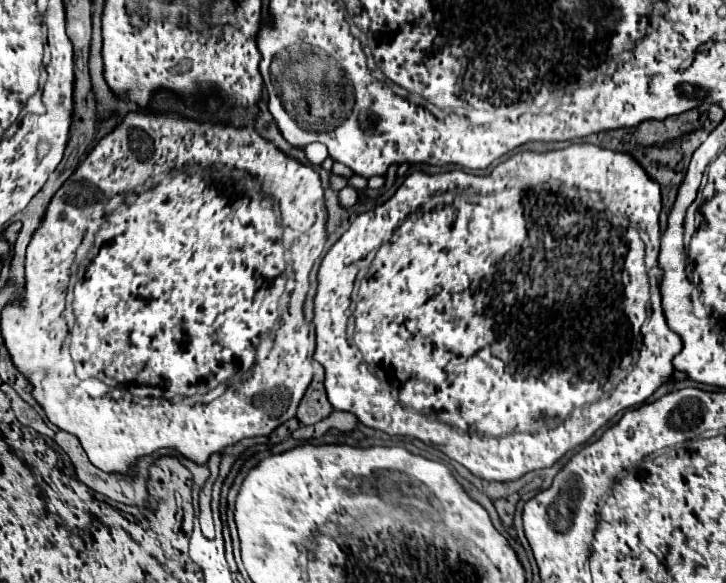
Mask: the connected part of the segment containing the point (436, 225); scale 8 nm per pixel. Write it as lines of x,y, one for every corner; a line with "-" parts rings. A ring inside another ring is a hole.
580,143
580,145
570,145
570,147
566,147
566,149
560,149
560,151
556,151
556,150
551,150
551,151
548,151
548,152
542,152
542,153
539,153
539,152
534,152
534,151
530,151
530,150
528,150
528,151
525,151
525,152
524,152
524,151
523,151
523,152
519,152
519,153
517,153
517,154
515,154
515,155
513,155
513,156
511,156
511,157
510,157
510,158
509,158
509,159
507,159
507,160
506,160
506,161
504,161
504,162
502,162
502,163
500,163
500,164
499,164
499,165
497,165
497,166
496,166
496,167
495,167
495,168
494,168
494,169
493,169
493,170
492,170
492,172
491,172
491,173
490,173
490,174
488,174
488,176
475,176
475,175
473,175
473,174
466,174
466,173
465,173
465,172
463,172
463,171
462,171
462,170
453,170
453,171
449,171
449,172
443,172
443,173
438,173
438,174
434,174
434,175
426,175
426,173
420,173
420,171
414,171
414,173
412,173
412,175
410,175
410,177
408,177
408,179
406,179
406,181
404,181
404,183
402,183
402,185
400,185
400,187
398,187
398,191
396,191
396,193
394,193
394,195
392,195
392,197
390,197
390,199
388,199
388,201
386,201
386,203
382,203
382,205
378,205
378,207
374,207
374,209
370,209
370,211
366,211
366,213
362,213
362,215
358,215
358,217
356,217
356,219
354,219
354,223
352,223
352,225
350,225
350,229
348,229
348,231
346,231
346,233
344,233
344,235
342,235
342,237
340,237
340,239
338,239
338,241
336,241
336,243
334,243
334,247
332,247
332,249
330,249
330,251
328,251
328,253
326,253
326,257
324,257
324,259
322,259
322,265
320,265
320,271
318,271
318,293
316,293
316,299
314,299
314,327
316,327
316,353
314,353
314,359
316,359
316,361
318,361
318,363
322,363
322,365
324,365
324,369
326,369
326,381
324,381
324,385
326,385
326,393
328,393
328,401
330,401
330,403
332,403
332,407
334,407
334,409
340,409
340,411
350,411
350,413
354,413
354,415
356,415
356,417
358,417
358,421
360,421
360,423
362,423
362,425
366,425
366,427
372,427
372,429
380,429
380,431
384,431
384,433
388,433
388,435
414,435
414,437
418,437
418,439
422,439
422,441
424,441
424,443
430,443
430,445
436,445
436,447
438,447
438,449
440,449
440,451
444,451
444,453
446,453
446,455
448,455
448,457
450,457
450,459
454,459
454,461
458,461
458,463
462,463
462,465
464,465
464,467
468,467
468,469
470,469
470,471
472,471
472,473
474,473
474,475
476,475
476,477
482,477
482,479
486,479
486,481
514,481
514,479
518,479
518,477
522,477
522,475
524,475
524,473
528,473
528,471
534,471
534,469
544,469
544,467
552,467
552,465
554,465
554,463
556,463
556,461
558,461
558,459
560,459
560,457
562,457
562,455
564,455
564,453
566,453
566,451
570,451
570,449
574,449
574,447
576,447
576,445
580,445
580,443
586,443
586,441
588,441
588,439
590,439
590,437
592,437
592,435
594,435
594,431
598,431
598,429
600,429
600,427
602,427
602,425
606,425
606,423
608,423
608,421
610,421
610,419
612,419
612,417
614,417
614,415
616,415
616,413
618,413
618,411
622,411
622,409
628,409
628,407
634,407
634,405
640,405
640,403
644,403
644,399
648,399
648,397
650,397
650,395
652,395
652,393
654,393
654,391
656,391
656,389
658,389
658,387
660,387
660,385
662,385
662,383
664,383
664,381
666,381
666,377
668,377
668,375
670,375
670,373
672,373
672,371
674,371
674,367
672,367
672,359
674,359
674,355
676,355
676,353
678,353
678,351
680,351
680,349
682,349
682,341
680,341
680,337
678,337
678,335
676,335
676,333
674,333
674,331
670,331
670,329
668,329
668,325
667,325
667,323
666,323
666,320
665,320
665,318
664,318
664,314
663,314
663,309
662,309
662,299
661,299
661,293
660,293
660,289
659,289
659,288
660,288
660,286
659,286
659,283
660,283
660,280
661,280
661,275
662,275
662,270
660,270
660,268
659,268
659,267
658,267
658,265
657,265
657,260
658,260
658,255
659,255
659,251
660,251
660,237
661,237
661,231
660,231
660,226
659,226
659,216
660,216
660,213
661,213
661,210
662,210
662,197
661,197
661,190
660,190
660,187
658,187
658,183
656,183
656,181
652,181
652,179
650,179
650,177
648,177
648,175
646,175
646,171
644,171
644,169
642,169
642,167
640,167
640,165
638,165
638,161
634,161
634,159
632,159
632,155
626,155
626,153
614,153
614,151
608,151
608,149
602,149
602,147
596,147
596,145
590,145
590,143
584,143
584,149
582,149
582,143
-
528,191
532,191
532,192
534,192
534,193
538,193
538,194
539,194
539,196
540,196
540,197
538,197
538,198
537,198
537,199
532,199
532,198
531,198
531,197
530,197
530,198
527,198
527,199
524,199
524,197
526,197
526,195
530,195
530,193
528,193
-
591,191
594,191
594,193
598,193
598,195
600,195
600,197
602,197
602,201
604,201
604,205
605,205
605,211
602,211
602,209
600,209
600,207
594,207
594,203
590,203
590,195
592,195
592,193
591,193
-
564,198
566,198
566,199
567,199
567,200
569,200
569,201
574,201
574,200
576,200
576,198
579,198
579,201
580,201
580,200
582,200
582,201
583,201
583,202
584,202
584,200
585,200
585,202
587,202
587,203
586,203
586,206
587,206
587,205
588,205
588,207
584,207
584,211
582,211
582,209
580,209
580,211
576,211
576,209
574,209
574,205
575,205
575,204
573,204
573,205
570,205
570,209
568,209
568,201
566,201
566,199
564,199
-
615,216
622,216
622,217
628,217
628,221
630,221
630,225
634,225
634,227
636,227
636,229
638,229
638,231
643,231
643,232
646,232
646,234
647,234
647,235
648,235
648,237
649,237
649,242
648,242
648,243
647,243
647,244
645,244
645,245
646,245
646,251
644,251
644,243
642,243
642,239
640,239
640,233
638,233
638,231
636,231
636,229
630,229
630,227
628,227
628,221
626,221
626,219
622,219
622,217
615,217
-
552,233
554,233
554,273
552,273
-
566,237
570,237
570,245
564,245
564,239
566,239
-
516,255
522,255
522,259
518,259
518,263
514,263
514,257
516,257
-
362,263
364,263
364,265
366,265
366,263
370,263
370,269
368,269
368,273
366,273
366,279
362,279
362,283
360,283
360,291
358,291
358,299
356,299
356,307
354,307
354,315
356,315
356,329
354,329
354,337
352,337
352,341
342,341
342,335
346,335
346,323
348,323
348,319
350,319
350,303
352,303
352,287
354,287
354,281
356,281
356,277
358,277
358,273
360,273
360,269
362,269
-
648,299
650,299
650,300
651,300
651,301
650,301
650,302
658,302
658,313
655,313
655,312
652,312
652,311
650,311
650,309
648,309
-
636,351
638,351
638,361
636,361
636,363
634,363
634,365
632,365
632,369
630,369
630,371
628,371
628,373
626,373
626,377
624,377
624,379
620,379
620,373
622,373
622,367
620,367
620,363
622,363
622,359
626,359
626,357
630,357
630,355
636,355
-
380,367
382,367
382,369
384,369
384,371
390,371
390,375
392,375
392,379
394,379
394,381
396,381
396,383
394,383
394,385
396,385
396,391
398,391
398,397
396,397
396,391
394,391
394,389
392,389
392,387
388,387
388,383
386,383
386,379
382,379
382,375
380,375
-
506,435
508,435
508,445
502,445
502,443
498,443
498,441
496,441
496,439
500,439
500,441
502,441
502,439
506,439

